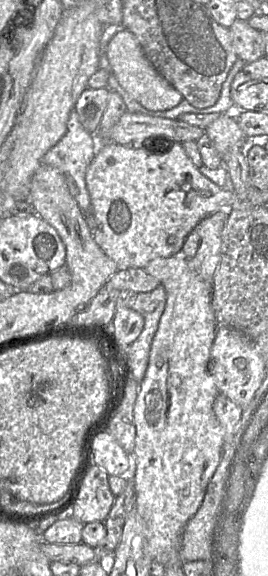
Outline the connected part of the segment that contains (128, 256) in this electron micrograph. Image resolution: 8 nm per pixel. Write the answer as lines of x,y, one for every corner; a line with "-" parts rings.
170,139
166,147
160,148
161,151
159,151
159,153
162,153
160,155
149,152
143,148
126,146
113,141
105,141
98,146
97,152
87,168
85,176
86,185
91,198
92,213
95,220
95,230
93,231
93,236
101,250
117,264
118,270
145,268
150,261
156,258
171,257
180,253
187,236
193,231
201,220
218,210
227,210
228,208
232,208
234,202
236,201
237,194
233,189
232,182
231,187
219,187
205,177
199,171
199,168
193,164
192,160
185,152
182,143
175,142

